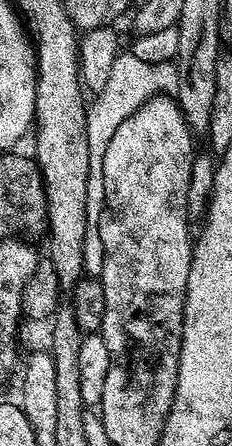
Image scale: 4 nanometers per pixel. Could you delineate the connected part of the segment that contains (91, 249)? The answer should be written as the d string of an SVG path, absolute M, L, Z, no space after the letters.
M130 50L122 51L114 58L109 81L99 94L94 95L87 109L86 139L89 143L89 176L86 184L87 232L85 247L82 248L83 271L88 277L102 277L104 270L104 249L102 247L99 220L104 210L103 160L105 150L117 128L153 97L176 95L180 80L178 63L173 60L149 63L137 58Z

